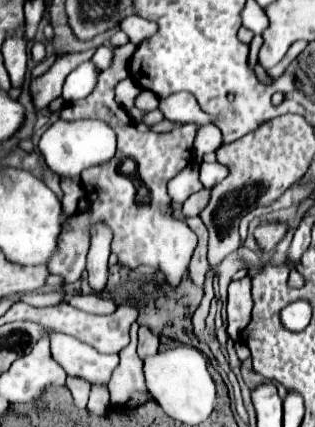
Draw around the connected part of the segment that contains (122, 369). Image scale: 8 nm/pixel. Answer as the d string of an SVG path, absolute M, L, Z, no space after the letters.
M134 322L130 328L130 343L119 353L119 365L113 371L113 377L109 381L109 393L111 393L111 405L125 405L127 395L131 391L145 391L143 381L143 361L137 355L139 325Z

